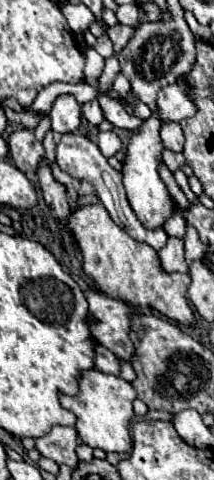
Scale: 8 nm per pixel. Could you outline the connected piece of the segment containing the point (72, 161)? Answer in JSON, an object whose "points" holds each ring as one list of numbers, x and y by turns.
{"points":[[65,133,65,135,61,137,61,141,57,143,57,159,55,159,55,161,57,161,57,165,59,165,65,173,69,173,73,179,89,181,89,183,93,185,93,189,95,189,95,195,99,197,99,201,103,203,103,207,105,207,107,213,111,215,111,219,113,219,121,229,125,229,133,239,151,245,155,251,159,251,159,249,165,245,167,233,163,231,163,227,153,229,153,231,151,231,151,229,145,229,145,227,141,225,141,221,135,217,135,213,133,213,133,209,131,209,131,205,129,205,129,201,127,201,125,189,123,189,123,175,121,175,121,171,113,169,113,167,107,163,107,159,103,157,103,153,99,153,99,147,97,147,93,141,89,141,85,135,79,135,79,133]]}

